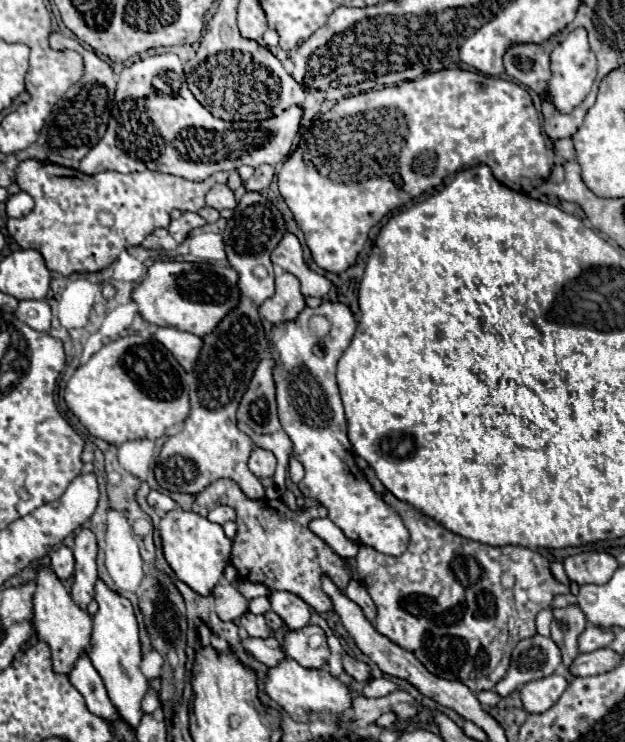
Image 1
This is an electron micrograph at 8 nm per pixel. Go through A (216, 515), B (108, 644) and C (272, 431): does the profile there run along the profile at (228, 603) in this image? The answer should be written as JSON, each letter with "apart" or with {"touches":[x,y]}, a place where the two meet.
{"A":"apart","B":"apart","C":"apart"}

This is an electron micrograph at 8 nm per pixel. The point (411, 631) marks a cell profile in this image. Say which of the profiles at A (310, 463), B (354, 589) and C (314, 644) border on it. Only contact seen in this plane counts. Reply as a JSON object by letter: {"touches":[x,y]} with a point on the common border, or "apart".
{"A":{"touches":[395,512]},"B":{"touches":[369,596]},"C":"apart"}

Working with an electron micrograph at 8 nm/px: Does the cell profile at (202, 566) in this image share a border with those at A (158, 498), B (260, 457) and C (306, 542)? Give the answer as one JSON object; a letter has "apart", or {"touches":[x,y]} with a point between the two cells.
{"A":{"touches":[170,510]},"B":"apart","C":{"touches":[231,549]}}

